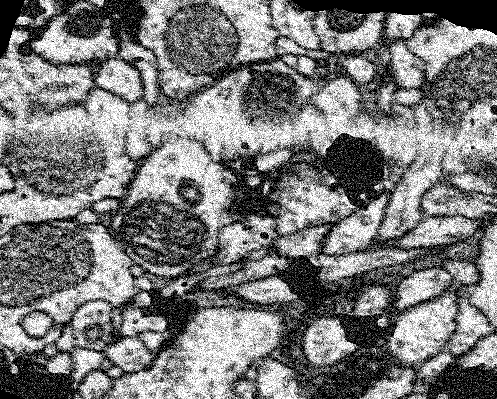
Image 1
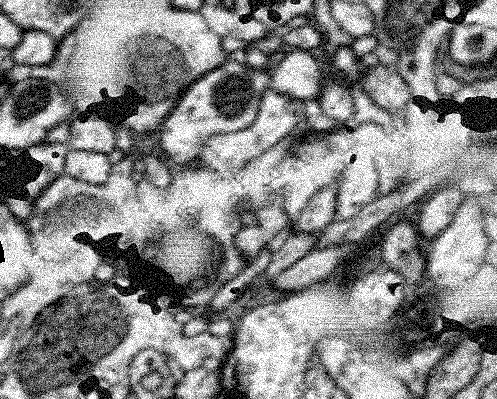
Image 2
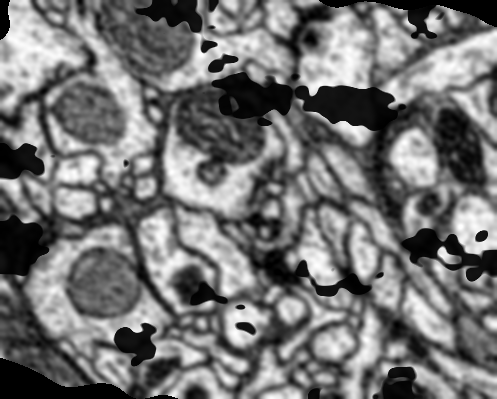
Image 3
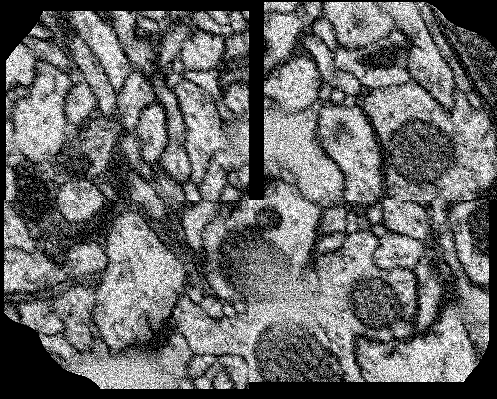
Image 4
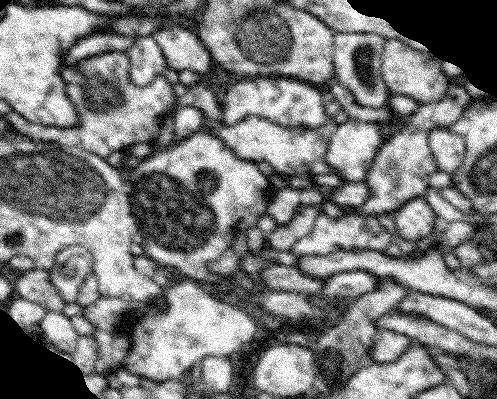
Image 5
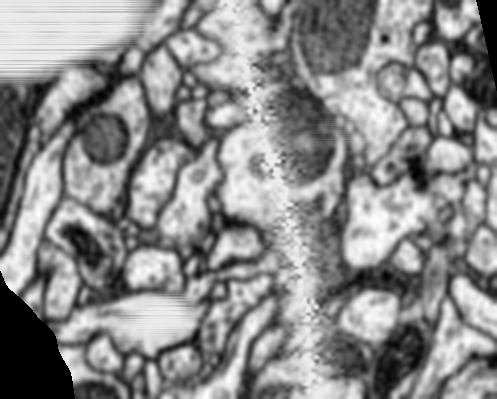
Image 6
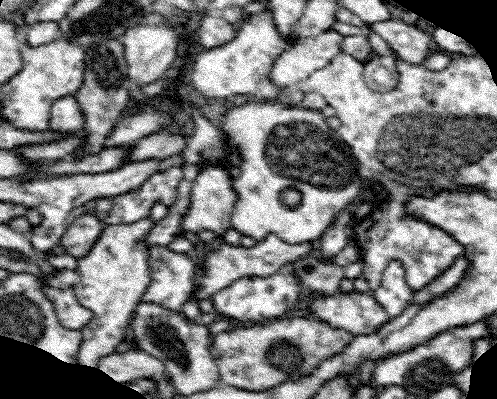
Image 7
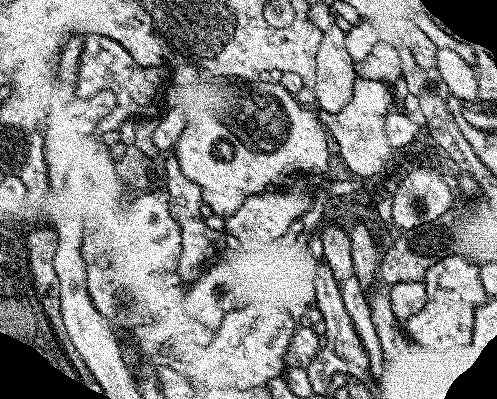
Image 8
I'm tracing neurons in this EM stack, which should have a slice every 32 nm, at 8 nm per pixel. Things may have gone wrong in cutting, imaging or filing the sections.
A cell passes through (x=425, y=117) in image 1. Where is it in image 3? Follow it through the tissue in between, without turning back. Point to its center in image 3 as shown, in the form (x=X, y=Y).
(x=322, y=378)

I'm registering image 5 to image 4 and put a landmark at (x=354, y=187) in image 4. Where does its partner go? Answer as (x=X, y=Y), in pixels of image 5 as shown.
(x=242, y=108)

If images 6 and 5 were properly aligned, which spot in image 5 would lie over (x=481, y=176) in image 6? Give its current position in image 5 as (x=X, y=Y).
(x=110, y=390)

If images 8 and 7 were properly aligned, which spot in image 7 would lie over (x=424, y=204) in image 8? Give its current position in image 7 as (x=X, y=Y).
(x=139, y=53)

